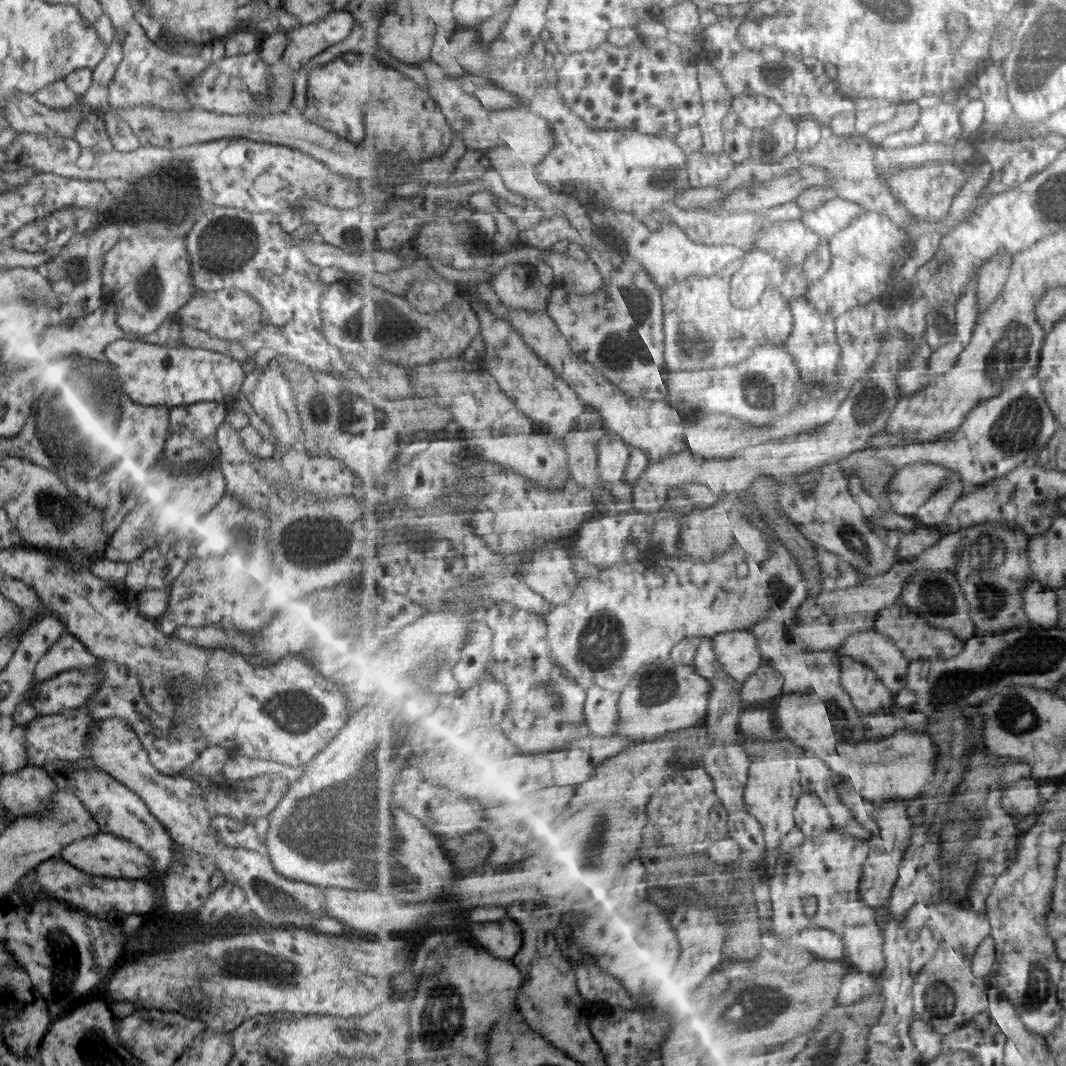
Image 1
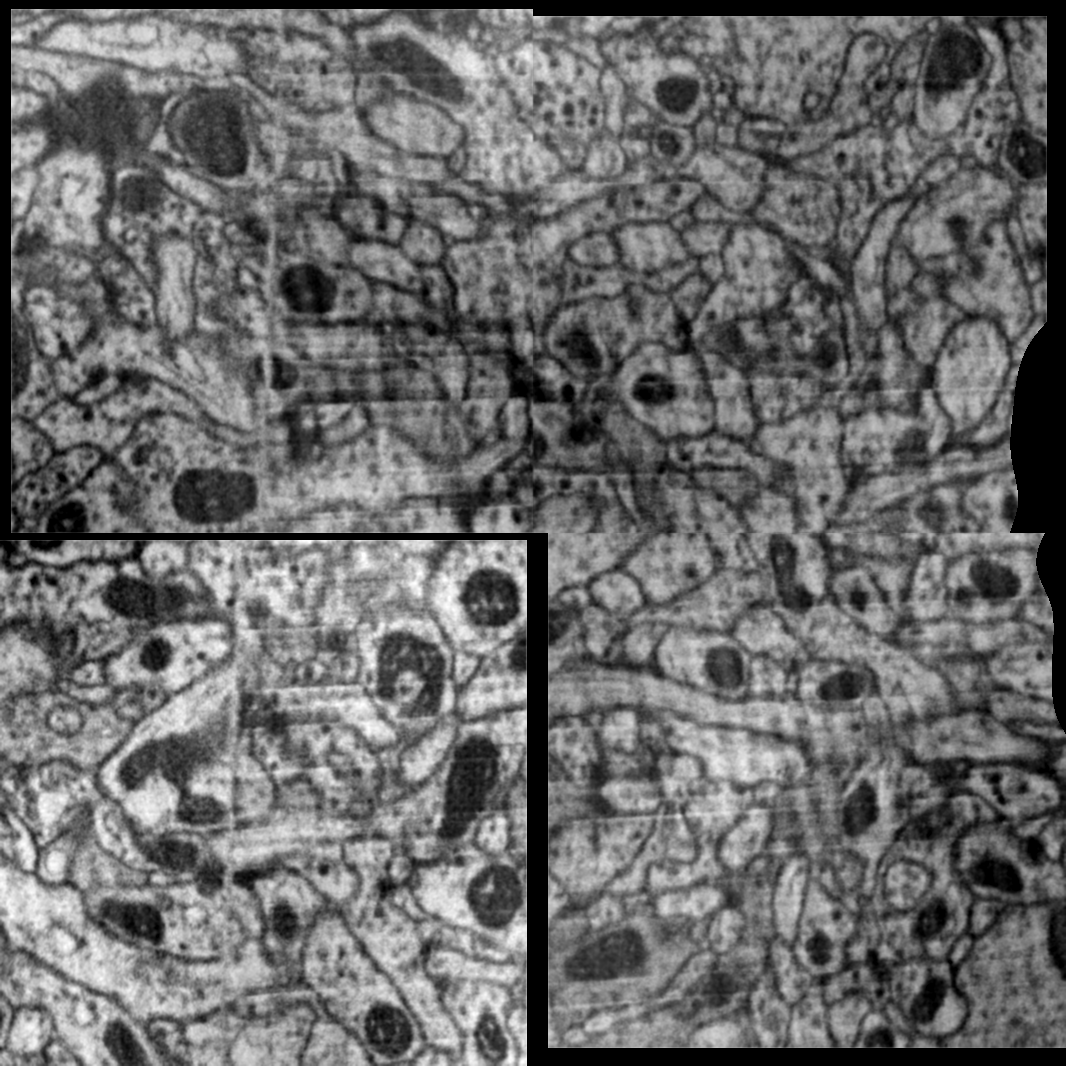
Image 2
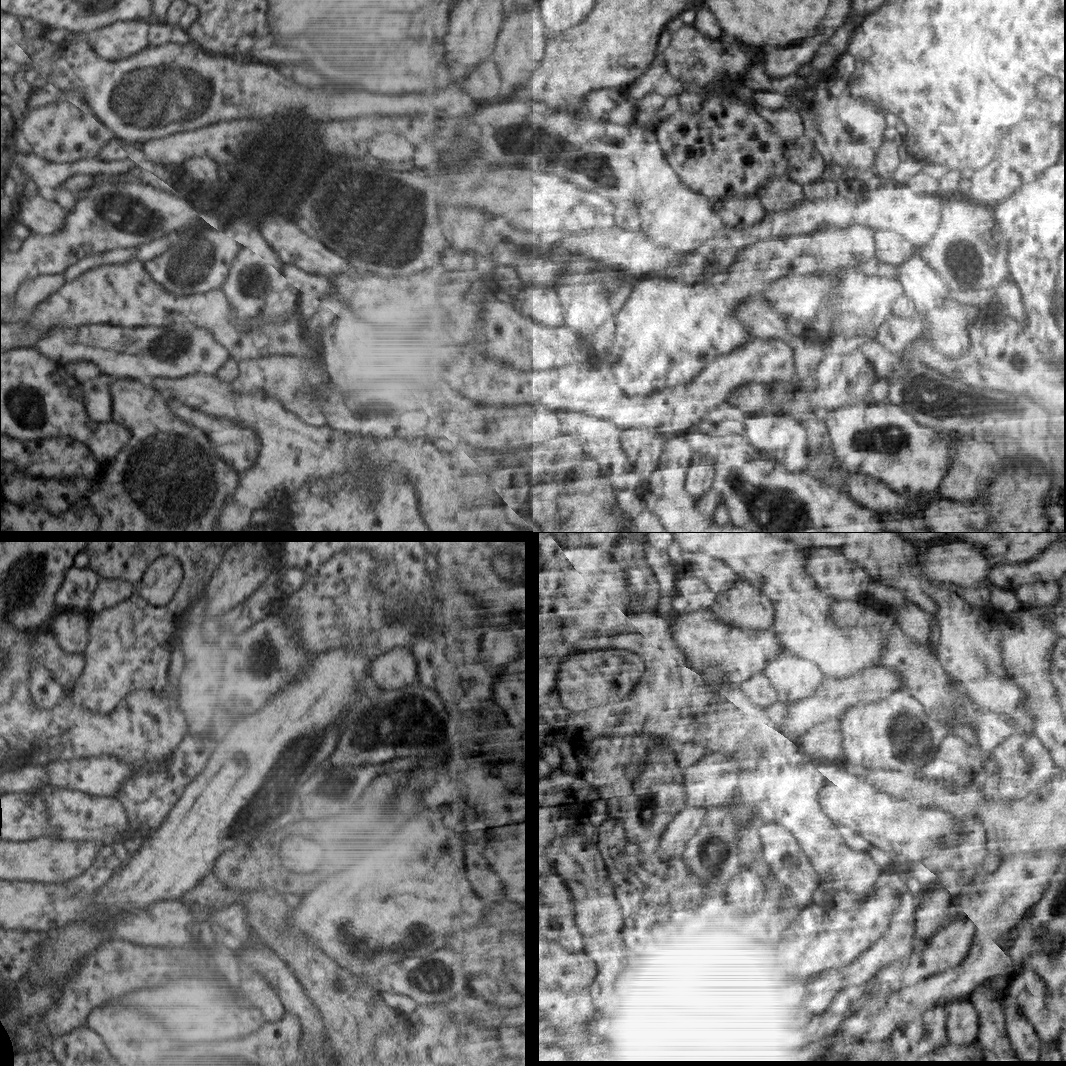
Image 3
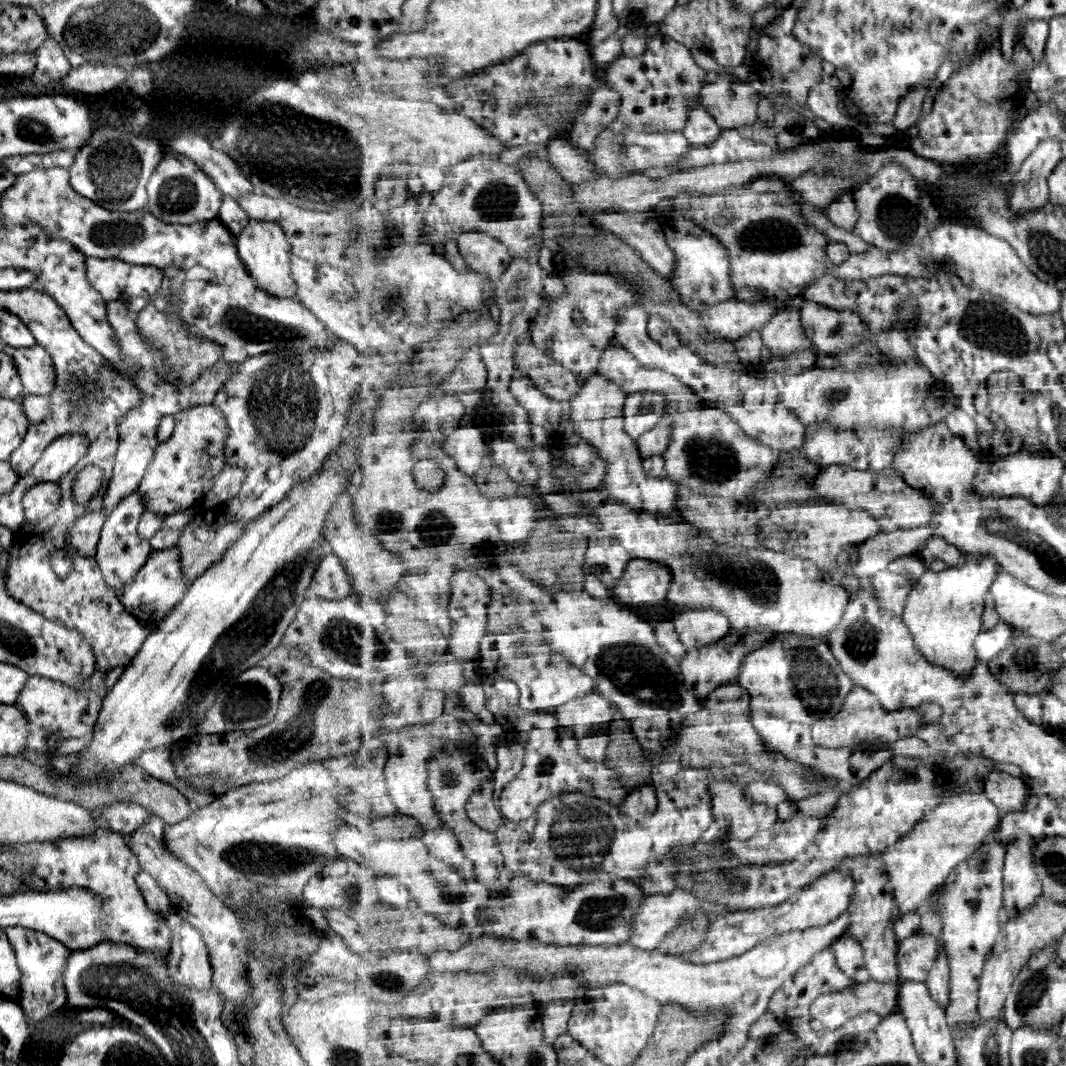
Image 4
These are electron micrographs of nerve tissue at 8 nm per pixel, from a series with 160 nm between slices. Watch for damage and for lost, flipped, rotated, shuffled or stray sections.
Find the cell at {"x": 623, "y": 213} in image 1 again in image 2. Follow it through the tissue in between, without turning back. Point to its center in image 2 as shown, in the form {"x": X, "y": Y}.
{"x": 582, "y": 283}

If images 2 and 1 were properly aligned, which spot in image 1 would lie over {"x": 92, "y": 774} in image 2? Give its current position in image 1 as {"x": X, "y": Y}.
{"x": 243, "y": 839}

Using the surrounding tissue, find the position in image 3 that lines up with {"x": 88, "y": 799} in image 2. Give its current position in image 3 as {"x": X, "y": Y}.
{"x": 316, "y": 928}

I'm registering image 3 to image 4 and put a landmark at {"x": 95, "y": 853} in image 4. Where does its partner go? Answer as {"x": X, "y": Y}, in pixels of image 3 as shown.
{"x": 189, "y": 945}

